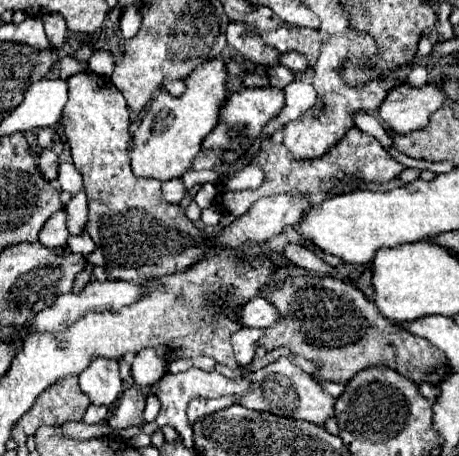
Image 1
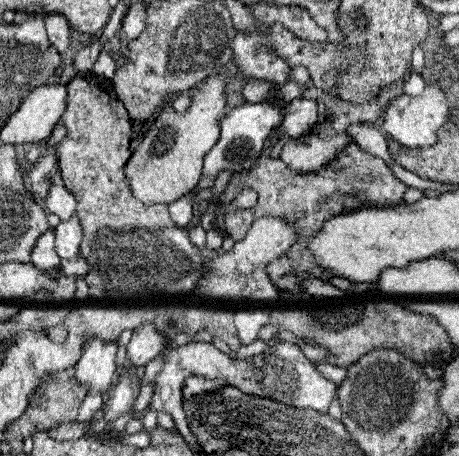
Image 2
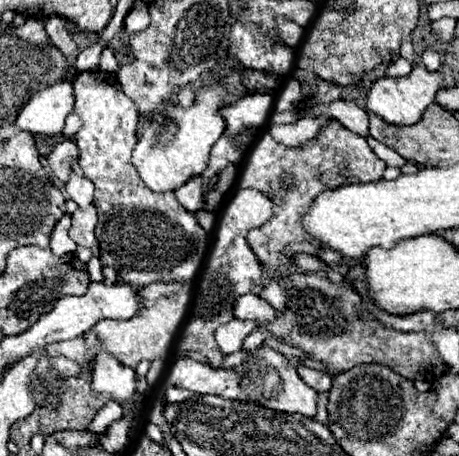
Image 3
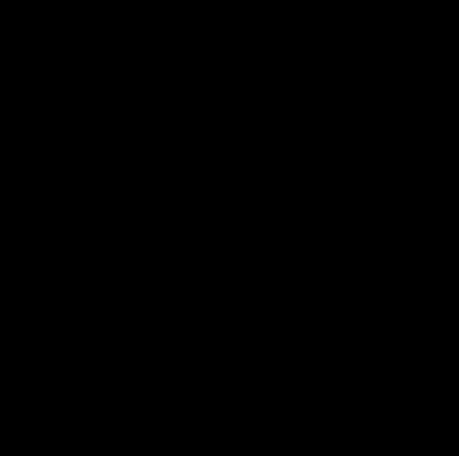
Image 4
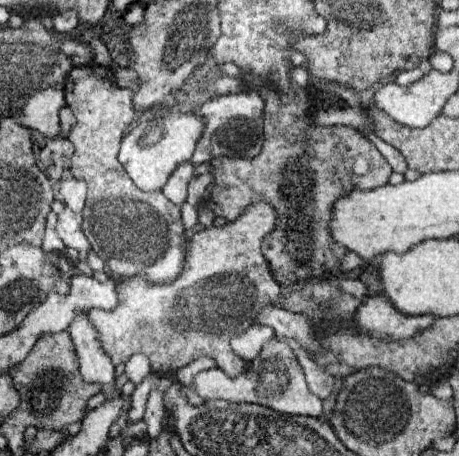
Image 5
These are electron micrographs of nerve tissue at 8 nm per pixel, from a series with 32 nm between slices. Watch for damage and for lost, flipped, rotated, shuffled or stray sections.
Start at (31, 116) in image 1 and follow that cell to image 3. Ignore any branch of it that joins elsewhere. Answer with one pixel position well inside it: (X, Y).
(45, 116)

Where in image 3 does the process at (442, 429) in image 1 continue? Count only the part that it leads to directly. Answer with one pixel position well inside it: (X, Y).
(455, 389)

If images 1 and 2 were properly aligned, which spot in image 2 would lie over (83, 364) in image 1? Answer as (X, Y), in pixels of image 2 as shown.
(79, 354)

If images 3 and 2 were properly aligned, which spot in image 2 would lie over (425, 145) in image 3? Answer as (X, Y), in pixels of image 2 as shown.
(443, 167)

